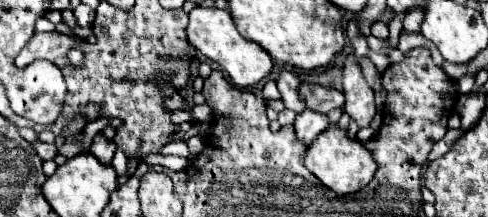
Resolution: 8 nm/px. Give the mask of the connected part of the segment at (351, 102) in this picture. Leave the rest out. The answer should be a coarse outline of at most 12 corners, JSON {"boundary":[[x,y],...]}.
{"boundary":[[358,58],[344,64],[344,110],[368,126],[376,112],[374,92]]}

